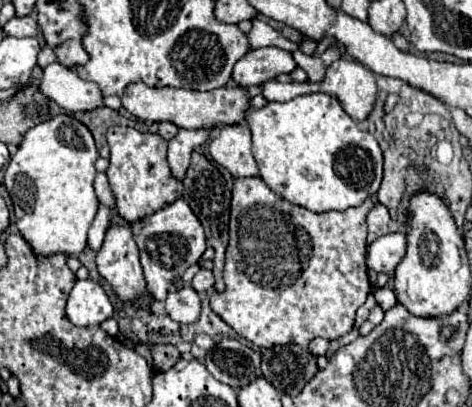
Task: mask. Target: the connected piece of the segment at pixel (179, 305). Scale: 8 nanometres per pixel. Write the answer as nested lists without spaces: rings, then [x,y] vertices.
[[[183,286],[181,290],[169,292],[165,300],[165,310],[167,314],[181,324],[191,324],[199,318],[201,314],[201,302],[199,294],[191,286]]]

